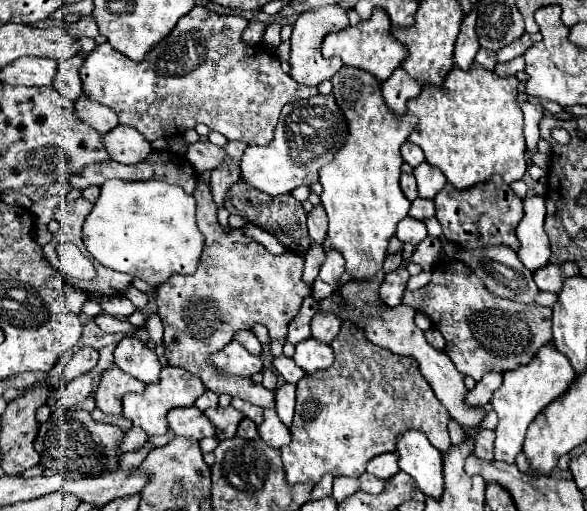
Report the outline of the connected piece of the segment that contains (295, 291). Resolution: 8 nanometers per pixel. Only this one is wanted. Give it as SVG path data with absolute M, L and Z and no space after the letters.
M205 181L197 183L193 195L197 199L197 225L205 237L197 271L193 275L173 275L155 291L157 311L165 325L165 357L169 365L197 375L203 385L217 395L229 393L253 405L267 403L269 407L275 407L275 393L263 385L255 385L251 379L221 375L207 363L207 355L233 341L233 335L241 329L239 317L249 319L243 321L245 329L251 329L257 323L265 325L271 339L287 335L289 321L297 315L303 297L311 293L301 279L303 257L295 253L277 257L261 243L247 237L241 229L225 231L217 221L217 205L211 199L211 191Z

